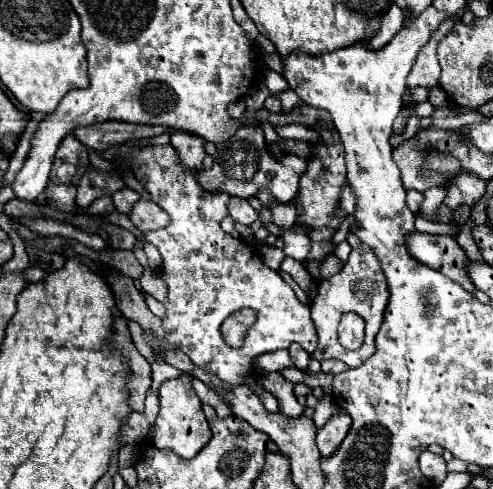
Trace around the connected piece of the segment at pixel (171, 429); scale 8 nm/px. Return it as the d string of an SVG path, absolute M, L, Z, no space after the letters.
M183 373L181 377L165 381L159 389L159 395L161 395L161 409L159 409L159 415L151 429L153 443L159 449L171 449L177 455L181 455L183 459L191 459L211 439L211 429L201 411L201 401L191 387L191 375Z

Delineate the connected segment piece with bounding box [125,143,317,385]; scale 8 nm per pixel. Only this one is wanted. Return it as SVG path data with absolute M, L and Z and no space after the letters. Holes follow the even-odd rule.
M171 143L145 147L141 151L131 151L125 159L127 159L127 163L131 163L129 167L133 169L135 179L139 179L139 183L143 187L147 187L147 191L151 193L151 199L163 211L167 211L171 217L169 227L165 227L161 231L145 233L147 241L153 243L163 257L161 279L169 287L169 295L165 301L167 317L163 319L163 329L165 329L167 341L171 341L175 347L179 347L197 367L201 367L207 373L217 375L219 379L223 379L231 385L241 385L243 379L249 373L253 373L253 361L261 353L287 349L291 343L299 343L305 351L315 351L317 333L315 333L313 321L309 317L309 305L303 305L295 297L293 289L281 279L281 275L277 271L269 269L261 261L259 253L253 247L249 247L241 239L233 239L231 235L227 235L221 229L219 221L229 215L227 203L229 203L231 195L227 195L225 191L203 191L203 187L199 187L199 181L197 181L197 171L187 169L183 163L179 163L179 155L171 147ZM243 307L255 309L257 321L247 331L245 345L241 349L231 349L223 341L219 327L227 319L227 315L231 315L233 311L239 311Z

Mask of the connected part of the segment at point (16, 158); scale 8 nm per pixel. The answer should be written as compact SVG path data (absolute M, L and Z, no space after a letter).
M39 112L31 113L31 119L25 131L23 132L23 135L21 135L19 139L19 143L15 152L11 155L11 158L9 159L9 167L1 181L2 186L7 186L13 183L16 174L25 162L25 157L27 156L27 153L30 149L30 139L32 137L32 134L36 131L39 123L43 120L43 117L45 116L46 114Z

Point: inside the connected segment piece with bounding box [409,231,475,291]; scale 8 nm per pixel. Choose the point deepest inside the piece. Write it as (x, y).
(440, 252)

